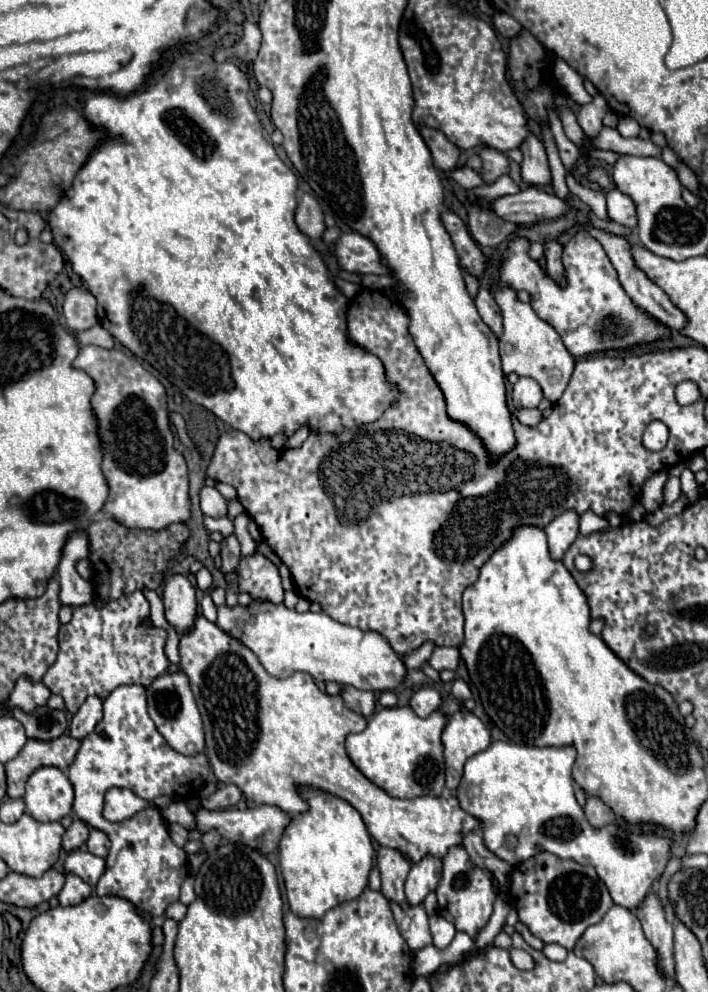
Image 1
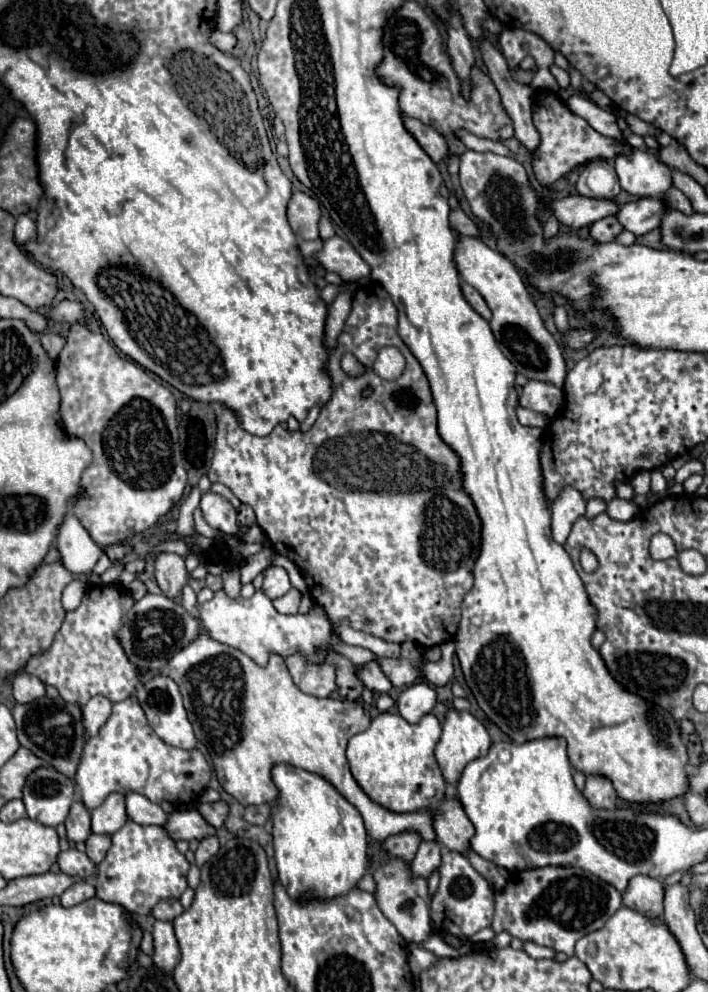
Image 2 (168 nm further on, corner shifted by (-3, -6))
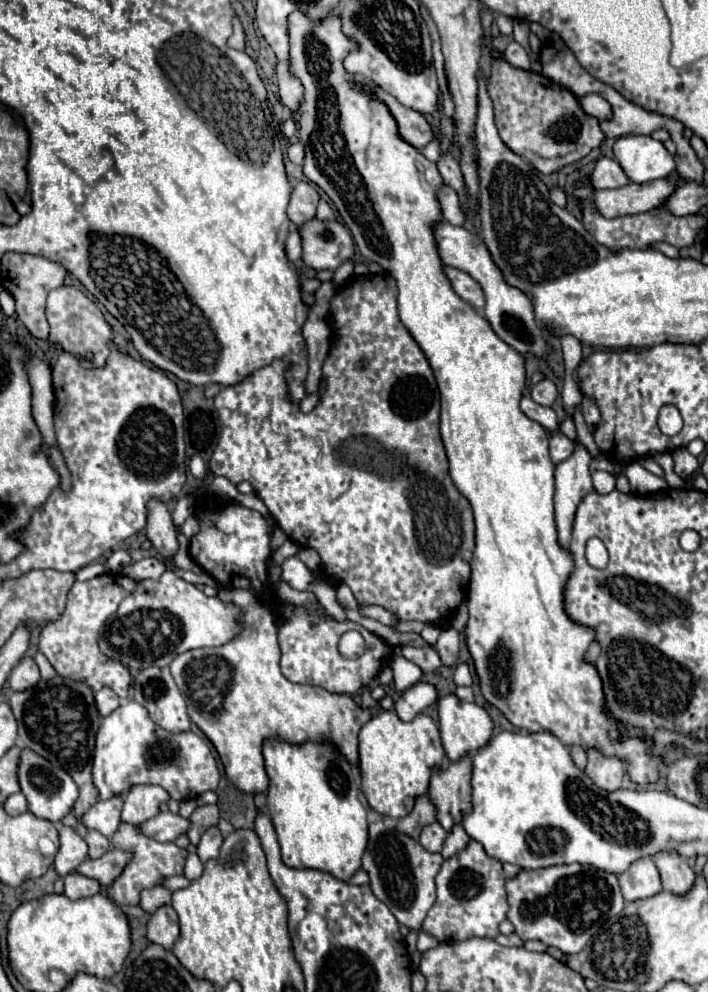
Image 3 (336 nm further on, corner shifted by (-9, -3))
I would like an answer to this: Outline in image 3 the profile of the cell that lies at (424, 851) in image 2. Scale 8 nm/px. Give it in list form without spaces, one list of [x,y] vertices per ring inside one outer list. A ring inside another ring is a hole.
[[[435,821],[435,823],[431,823],[431,825],[427,825],[427,827],[423,829],[423,833],[421,833],[421,837],[419,837],[419,843],[423,845],[423,849],[427,849],[427,851],[431,851],[431,853],[439,853],[441,847],[443,847],[443,843],[445,843],[445,839],[447,839],[447,833],[445,833],[443,827]]]

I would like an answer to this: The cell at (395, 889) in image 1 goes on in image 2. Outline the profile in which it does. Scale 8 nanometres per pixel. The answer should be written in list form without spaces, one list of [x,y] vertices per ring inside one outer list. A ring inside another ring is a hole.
[[[401,832],[401,834],[389,836],[383,842],[383,846],[387,848],[389,854],[399,856],[399,858],[403,858],[409,864],[413,860],[417,848],[419,848],[419,842],[421,842],[421,836],[417,832]]]

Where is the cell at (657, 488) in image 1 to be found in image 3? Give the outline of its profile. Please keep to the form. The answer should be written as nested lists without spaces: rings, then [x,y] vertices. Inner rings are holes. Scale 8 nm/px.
[[[641,463],[627,465],[625,477],[629,479],[633,493],[639,493],[639,495],[649,495],[649,493],[657,493],[657,491],[667,489],[667,481],[649,473]]]

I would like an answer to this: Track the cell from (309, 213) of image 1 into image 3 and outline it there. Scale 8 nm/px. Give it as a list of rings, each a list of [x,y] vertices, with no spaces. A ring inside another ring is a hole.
[[[301,181],[293,187],[291,201],[289,201],[289,207],[287,207],[287,215],[297,227],[301,227],[315,217],[317,205],[319,205],[317,189],[311,183]]]

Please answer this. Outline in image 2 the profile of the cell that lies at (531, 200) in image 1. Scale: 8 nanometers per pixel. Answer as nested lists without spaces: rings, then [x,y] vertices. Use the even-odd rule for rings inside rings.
[[[567,196],[563,200],[551,202],[553,214],[557,220],[573,230],[589,226],[605,216],[615,216],[621,210],[621,204],[615,200],[587,198],[587,196]]]

